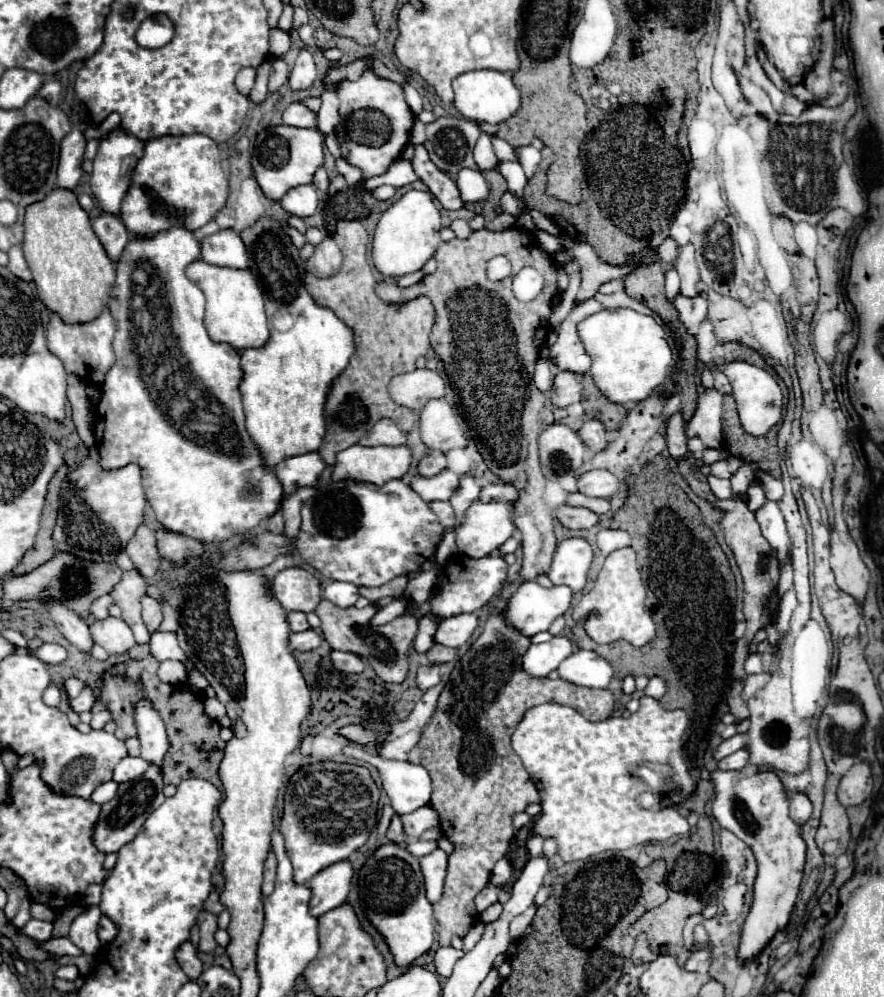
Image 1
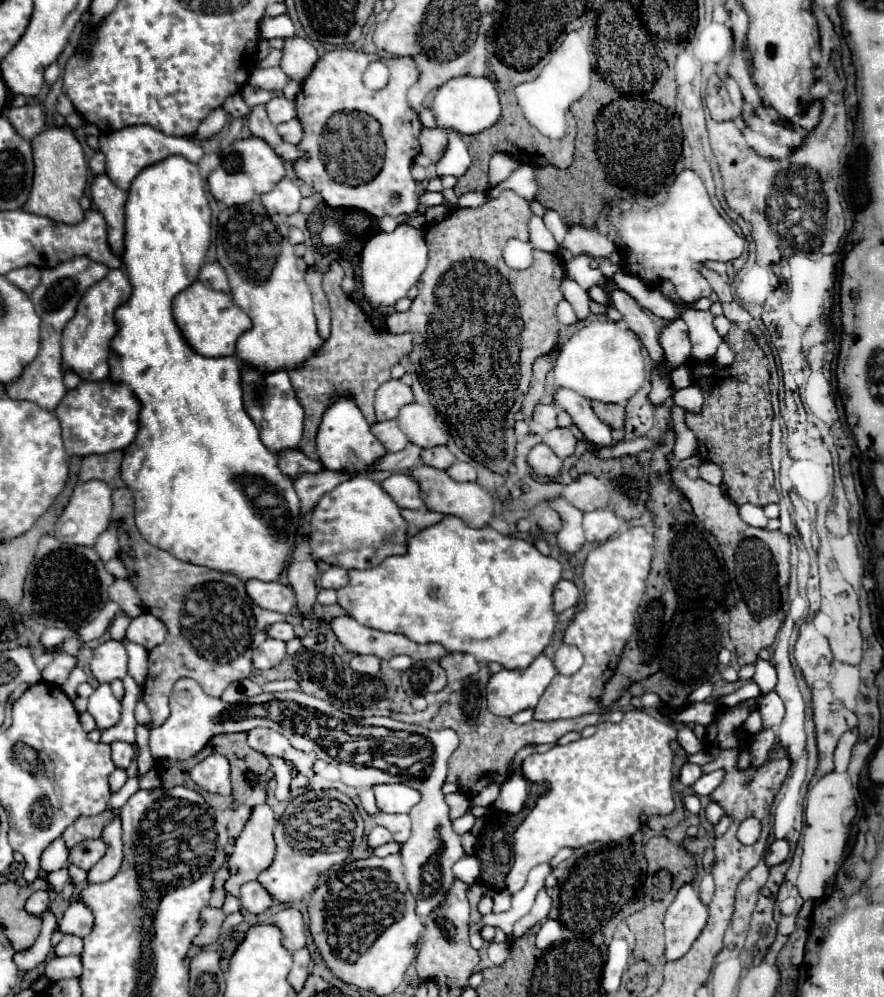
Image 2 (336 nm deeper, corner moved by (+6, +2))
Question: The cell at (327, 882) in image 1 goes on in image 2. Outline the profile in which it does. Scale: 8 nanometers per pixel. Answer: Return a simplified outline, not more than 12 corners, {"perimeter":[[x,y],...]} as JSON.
{"perimeter":[[278,911],[272,923],[280,929],[290,953],[306,945],[300,911]]}

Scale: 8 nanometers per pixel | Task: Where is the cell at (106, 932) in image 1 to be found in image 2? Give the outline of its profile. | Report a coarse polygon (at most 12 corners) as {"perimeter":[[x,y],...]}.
{"perimeter":[[74,901],[66,909],[58,931],[86,937],[94,915]]}

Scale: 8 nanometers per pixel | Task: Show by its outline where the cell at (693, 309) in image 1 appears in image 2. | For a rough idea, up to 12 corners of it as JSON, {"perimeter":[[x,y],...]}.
{"perimeter":[[686,365],[676,367],[670,373],[674,389],[690,385],[690,369]]}

